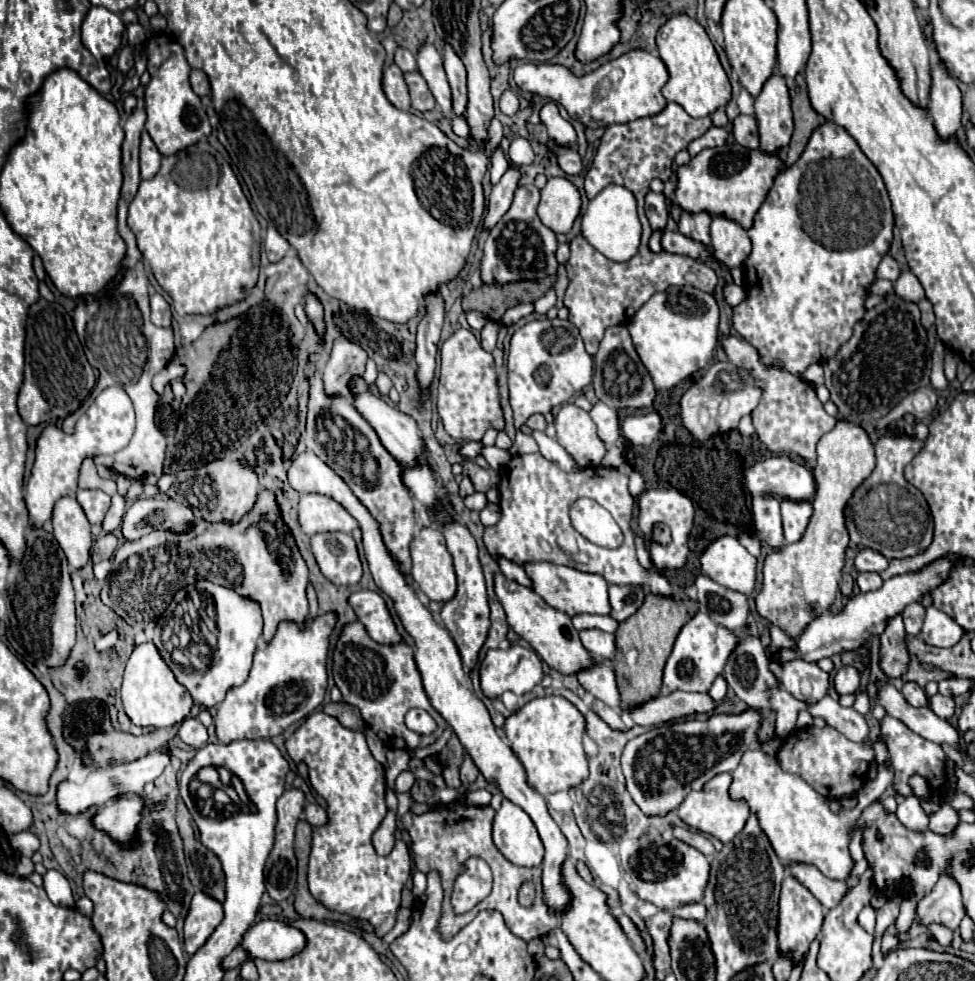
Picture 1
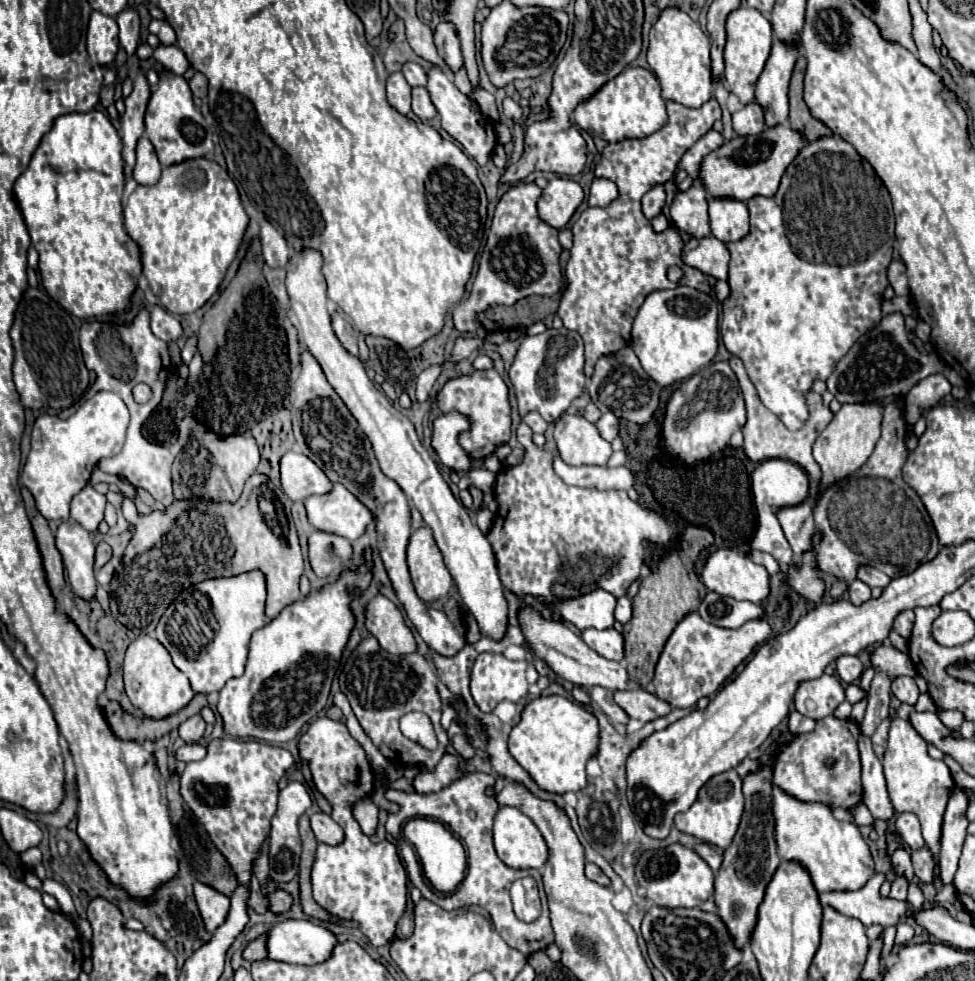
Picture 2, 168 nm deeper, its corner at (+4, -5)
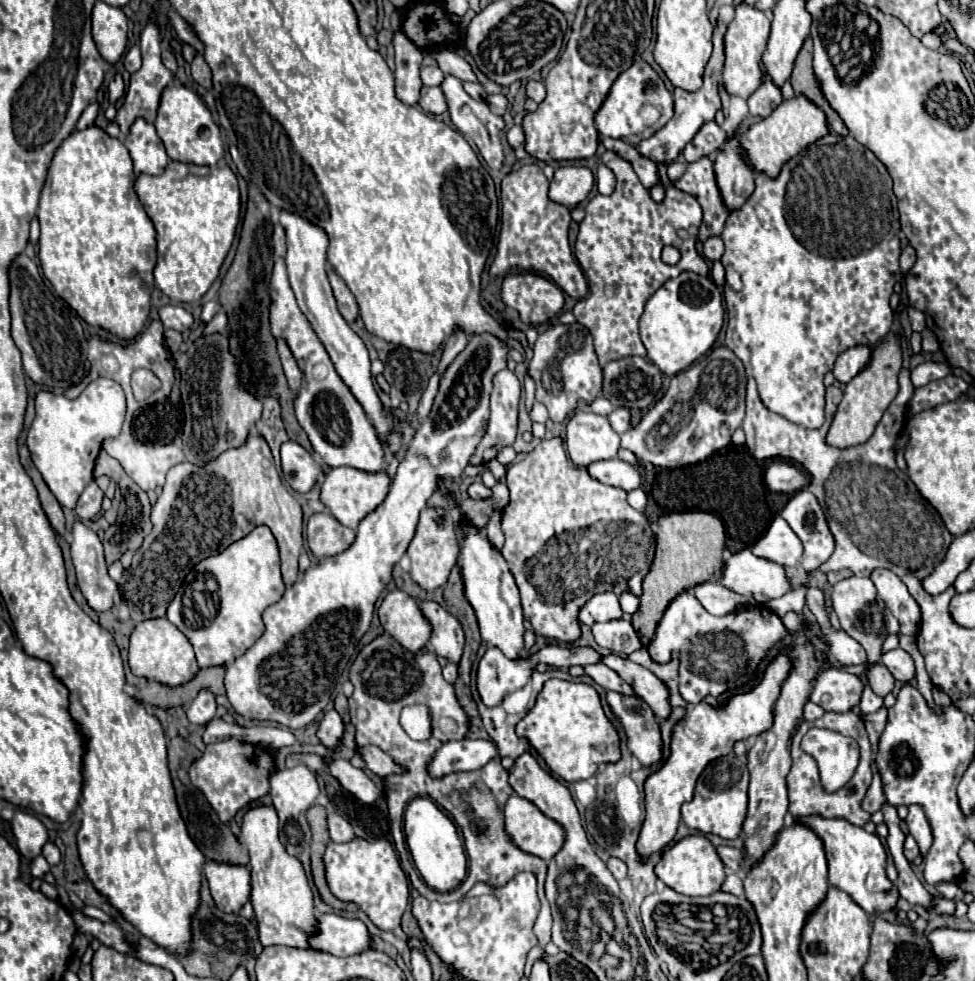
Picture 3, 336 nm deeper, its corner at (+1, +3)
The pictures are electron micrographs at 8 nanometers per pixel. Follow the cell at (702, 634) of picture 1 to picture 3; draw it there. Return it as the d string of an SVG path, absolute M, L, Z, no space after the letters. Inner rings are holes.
M683 592L681 596L677 596L677 600L673 600L673 604L669 604L661 624L657 626L655 638L651 640L647 650L651 658L659 664L669 662L673 650L681 652L679 694L687 704L693 706L701 702L707 694L719 696L723 692L741 692L741 688L749 688L749 684L753 684L753 680L749 678L755 676L759 662L763 660L767 650L773 644L779 644L785 638L785 634L787 630L781 618L769 612L763 604L727 616L713 616L699 604L699 600L693 594ZM695 658L703 660L703 674L693 670Z

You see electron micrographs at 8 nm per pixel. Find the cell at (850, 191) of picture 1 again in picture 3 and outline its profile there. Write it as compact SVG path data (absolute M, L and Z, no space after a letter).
M827 134L801 150L795 158L791 158L781 174L777 178L767 178L765 174L757 174L755 178L755 192L751 198L741 206L741 210L731 212L725 230L721 234L725 242L725 254L721 258L721 264L725 266L727 272L727 282L723 286L723 298L725 306L729 312L727 320L727 336L725 336L725 346L737 354L737 358L743 362L747 376L751 374L757 382L759 396L763 404L787 418L789 422L795 422L805 428L821 428L823 426L823 408L825 408L825 386L823 386L823 376L833 370L833 364L841 352L845 352L851 346L857 344L877 344L881 338L887 336L887 332L893 326L893 310L889 306L889 296L893 294L895 282L901 280L901 270L899 270L899 212L897 212L897 198L893 194L893 180L887 172L887 168L875 158L875 154L867 148L861 146L851 134L849 136L837 136L837 134Z

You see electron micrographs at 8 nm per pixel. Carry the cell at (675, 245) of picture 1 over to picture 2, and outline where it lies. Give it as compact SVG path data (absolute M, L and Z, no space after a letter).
M714 236L708 238L692 238L686 242L682 260L692 266L702 270L704 274L718 278L718 280L728 280L728 262L730 254L724 242L720 242Z

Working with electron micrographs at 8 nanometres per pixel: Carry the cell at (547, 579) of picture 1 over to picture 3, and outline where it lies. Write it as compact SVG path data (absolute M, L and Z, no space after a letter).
M601 592L595 594L591 600L587 600L579 610L579 620L587 626L593 626L597 622L609 622L615 618L621 618L621 606L617 600L617 594L613 592Z

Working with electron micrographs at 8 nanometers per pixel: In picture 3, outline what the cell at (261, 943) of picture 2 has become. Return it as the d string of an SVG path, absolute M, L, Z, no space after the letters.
M251 806L243 816L241 826L241 844L249 850L251 866L251 904L261 928L259 942L261 946L295 946L307 948L307 936L315 926L315 908L313 894L307 884L301 862L295 856L289 856L279 842L279 824L277 812L273 806Z

